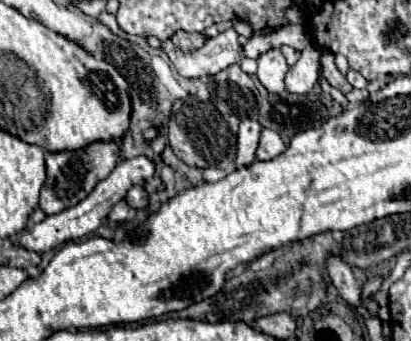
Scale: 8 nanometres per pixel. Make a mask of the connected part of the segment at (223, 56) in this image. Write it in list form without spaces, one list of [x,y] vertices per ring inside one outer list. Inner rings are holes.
[[[231,27],[225,33],[219,33],[217,37],[207,39],[203,49],[193,51],[189,55],[185,55],[181,49],[177,49],[171,43],[171,39],[163,41],[163,49],[183,77],[207,77],[207,75],[215,75],[221,69],[241,61],[237,39],[239,39],[239,35]]]

